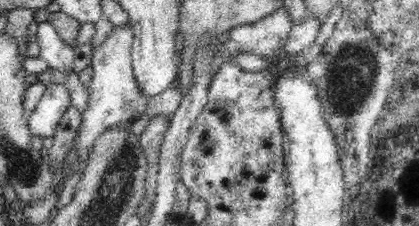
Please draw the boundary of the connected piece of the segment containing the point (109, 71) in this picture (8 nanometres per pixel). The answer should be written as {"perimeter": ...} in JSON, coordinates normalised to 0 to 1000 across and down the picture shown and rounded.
{"perimeter":[[[308,97],[291,115],[272,115],[267,150],[222,221],[217,257],[222,336],[210,385],[210,469],[196,500],[196,558],[191,558],[191,584],[181,593],[177,681],[227,642],[232,615],[260,562],[277,562],[286,540],[325,531],[348,491],[351,447],[332,416],[332,389],[315,327],[320,310],[313,252],[317,159],[317,124]]]}

